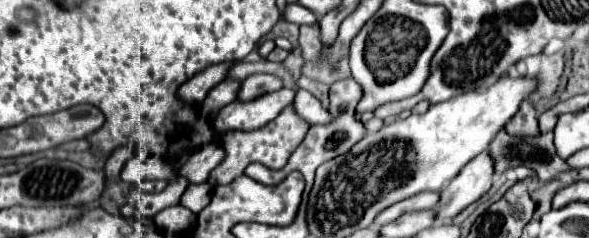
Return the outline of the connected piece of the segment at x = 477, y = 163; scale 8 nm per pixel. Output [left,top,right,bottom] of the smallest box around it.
[436,151,494,219]

